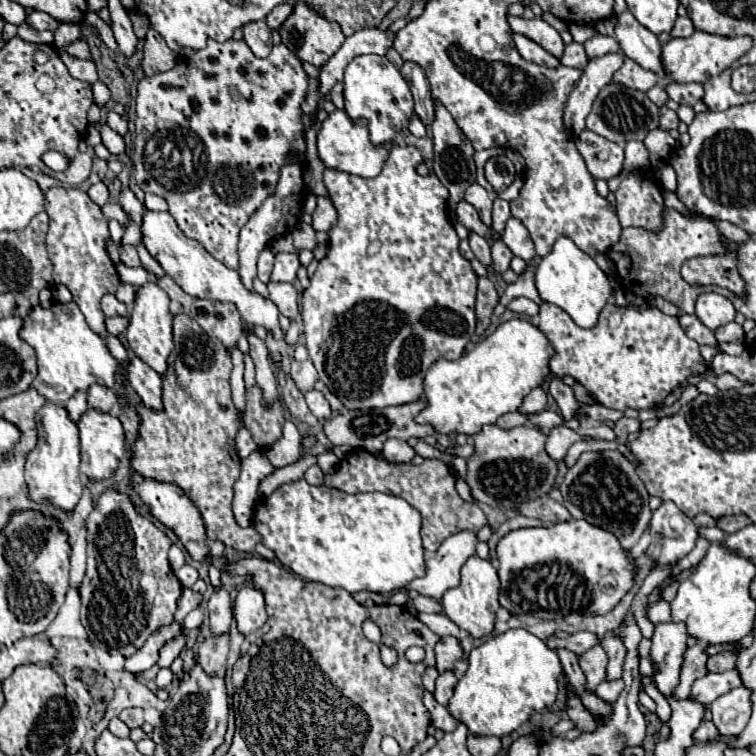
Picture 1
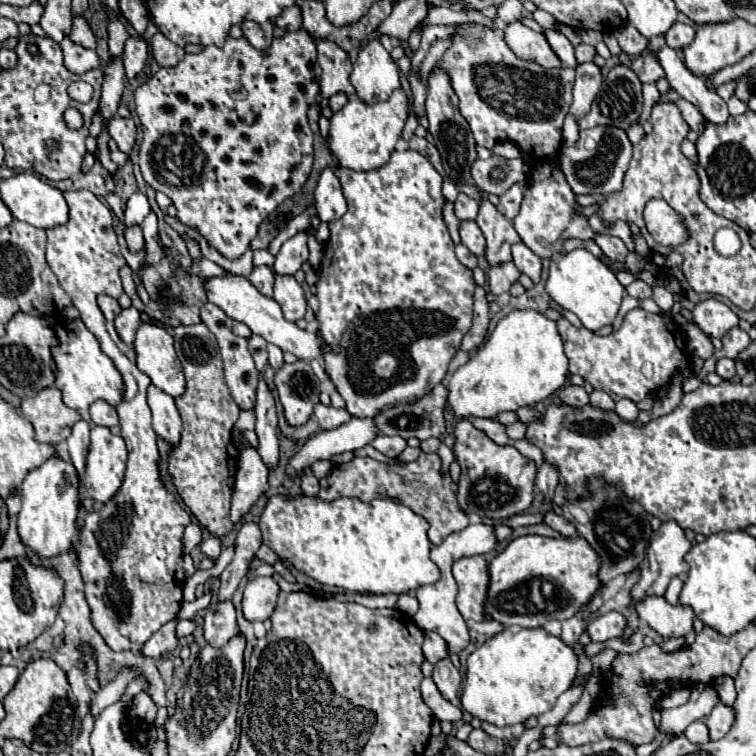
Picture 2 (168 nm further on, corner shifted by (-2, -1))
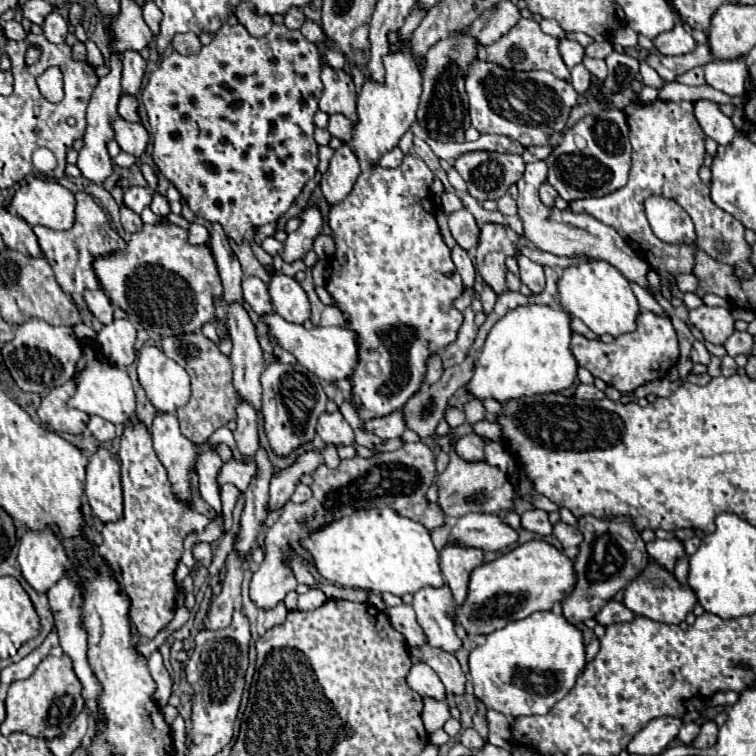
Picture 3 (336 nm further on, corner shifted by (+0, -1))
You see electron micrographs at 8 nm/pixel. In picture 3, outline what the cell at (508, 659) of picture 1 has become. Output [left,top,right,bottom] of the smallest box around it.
[469,611,585,717]

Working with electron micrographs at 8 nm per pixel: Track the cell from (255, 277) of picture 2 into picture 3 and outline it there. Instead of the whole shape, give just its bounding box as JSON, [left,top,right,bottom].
[243,277,273,315]

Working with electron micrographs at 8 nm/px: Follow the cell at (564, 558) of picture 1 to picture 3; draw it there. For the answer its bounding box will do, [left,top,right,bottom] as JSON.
[453,541,573,635]

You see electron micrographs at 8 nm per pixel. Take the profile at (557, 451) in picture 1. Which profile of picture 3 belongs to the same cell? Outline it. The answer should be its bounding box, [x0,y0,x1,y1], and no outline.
[521,509,553,537]

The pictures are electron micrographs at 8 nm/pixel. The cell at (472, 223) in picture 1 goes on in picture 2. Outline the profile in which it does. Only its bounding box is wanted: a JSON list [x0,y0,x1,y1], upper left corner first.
[455,193,479,221]

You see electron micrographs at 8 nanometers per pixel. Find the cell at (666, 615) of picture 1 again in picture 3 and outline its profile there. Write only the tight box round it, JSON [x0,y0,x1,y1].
[675,557,689,583]

